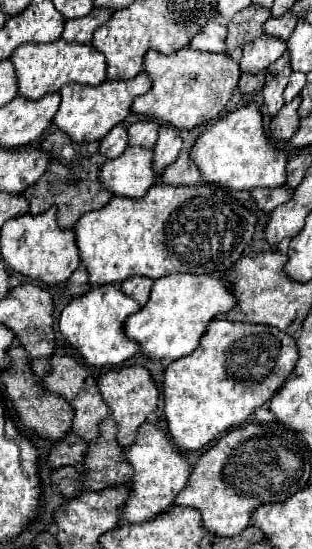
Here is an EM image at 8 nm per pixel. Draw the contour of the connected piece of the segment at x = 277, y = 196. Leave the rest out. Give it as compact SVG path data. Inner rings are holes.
M275 187L275 189L253 189L253 197L255 197L255 203L261 211L265 213L271 213L277 205L289 201L293 197L293 189L289 187Z

